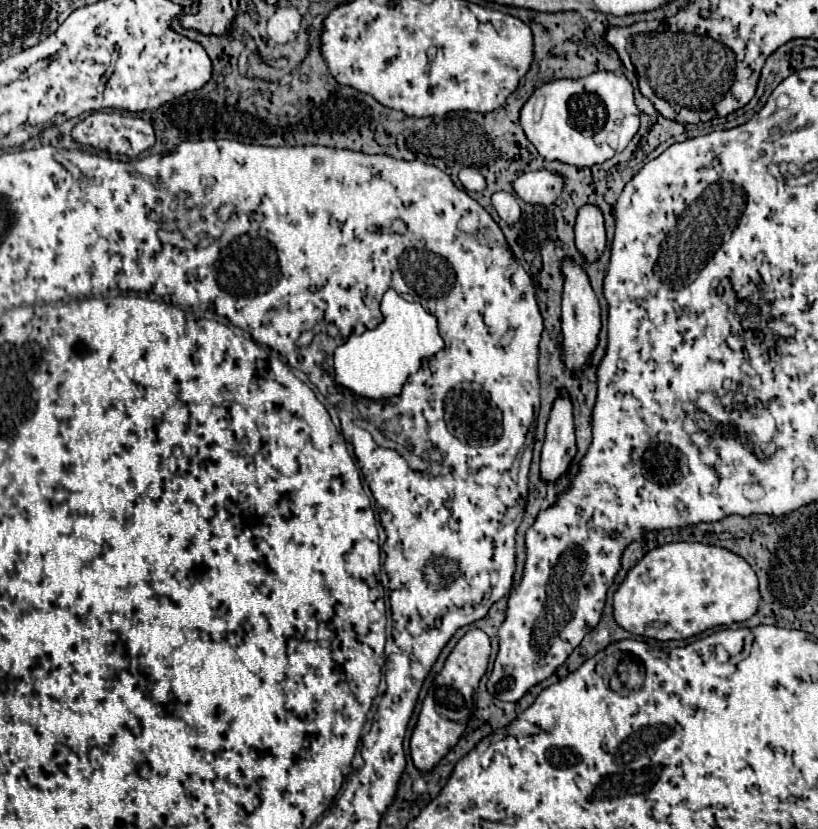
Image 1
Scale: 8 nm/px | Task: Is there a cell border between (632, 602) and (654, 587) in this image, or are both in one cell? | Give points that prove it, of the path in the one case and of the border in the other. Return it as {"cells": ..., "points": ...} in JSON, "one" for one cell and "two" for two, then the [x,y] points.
{"cells":"one","points":[[644,593]]}

